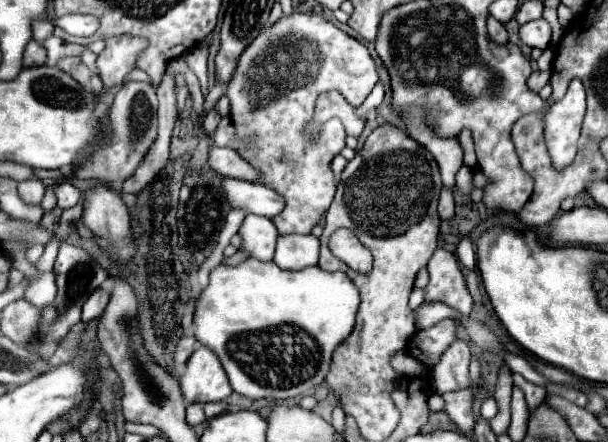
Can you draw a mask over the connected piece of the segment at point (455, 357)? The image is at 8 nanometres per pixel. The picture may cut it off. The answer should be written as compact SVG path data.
M457 339L451 345L451 349L441 357L441 361L431 369L427 379L437 389L437 393L465 389L471 385L469 363L471 363L471 353L467 343Z

